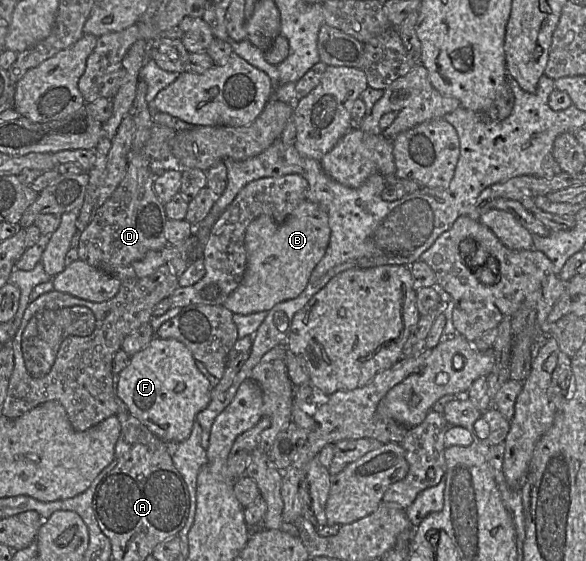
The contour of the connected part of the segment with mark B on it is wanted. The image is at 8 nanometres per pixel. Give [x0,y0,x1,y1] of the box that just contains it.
[223,200,329,315]

